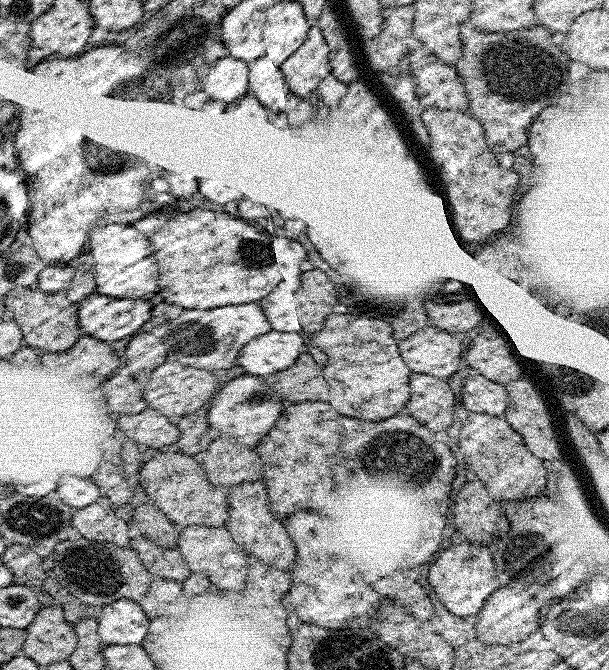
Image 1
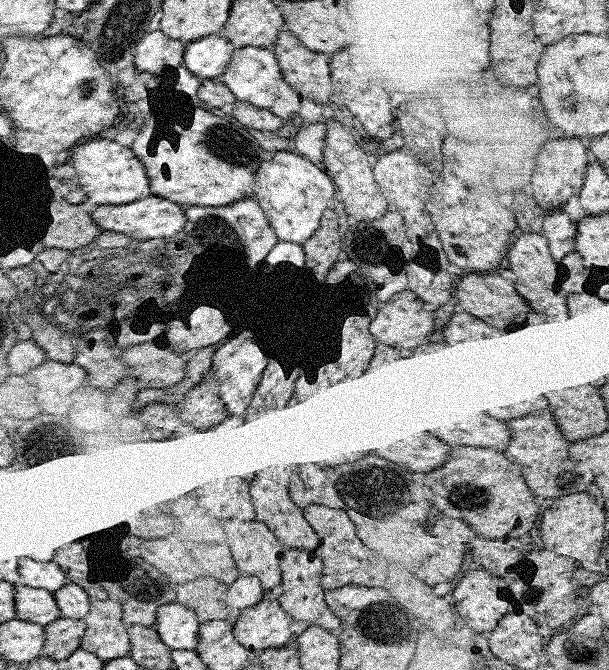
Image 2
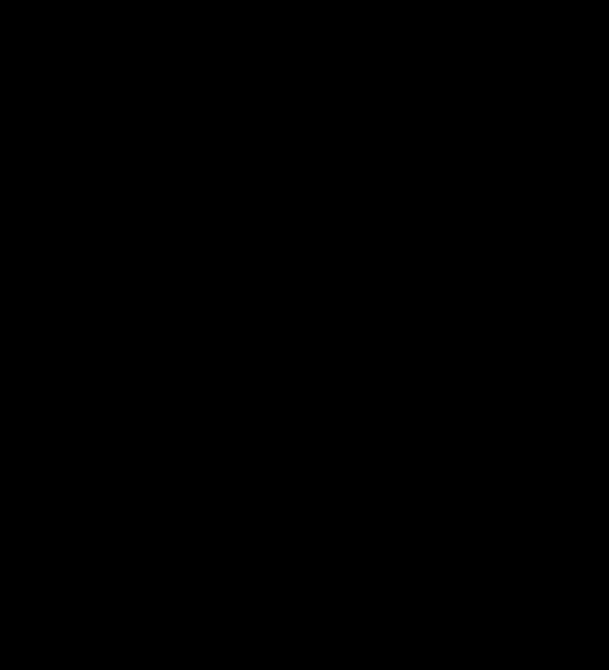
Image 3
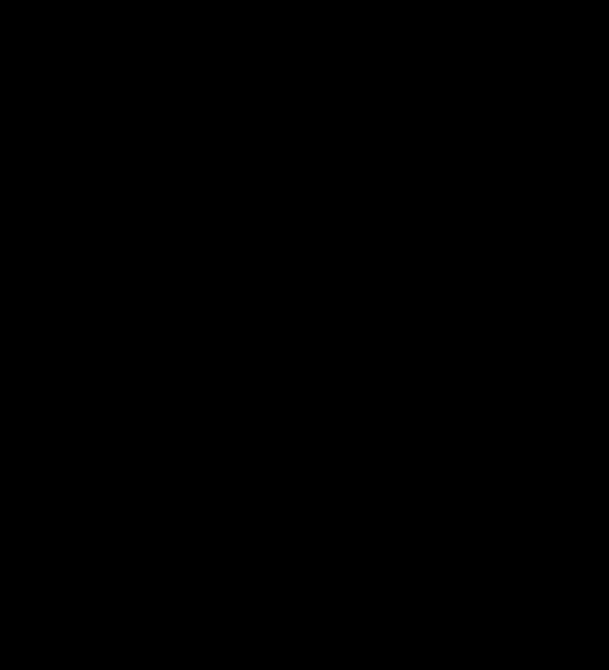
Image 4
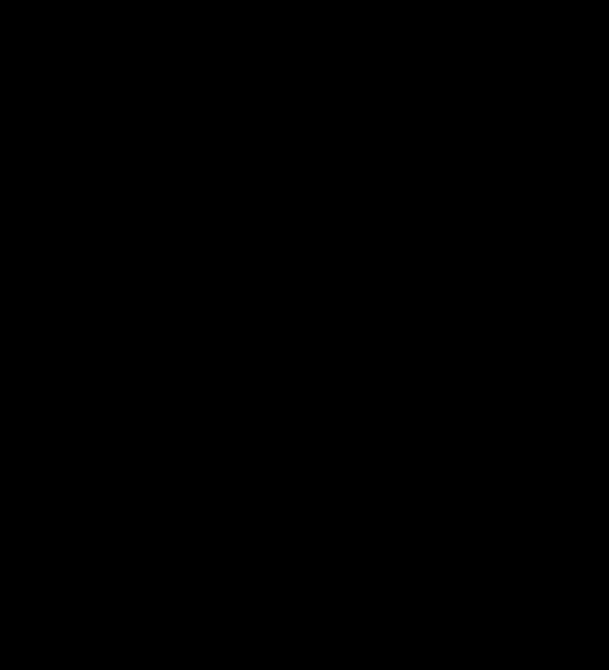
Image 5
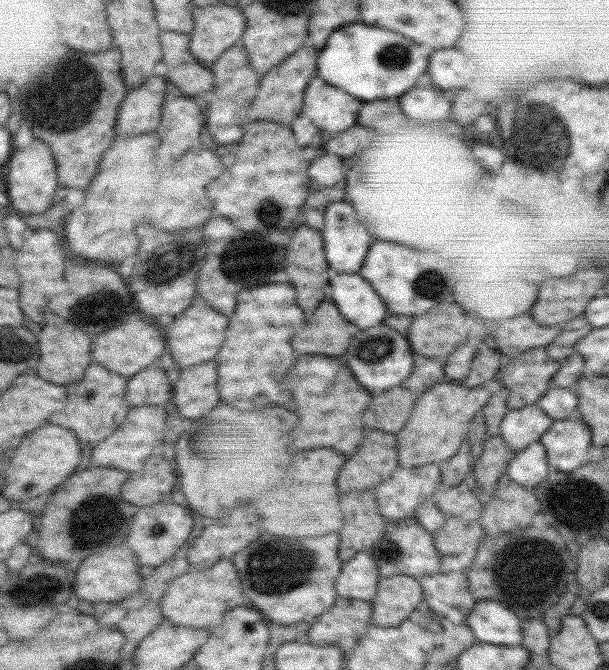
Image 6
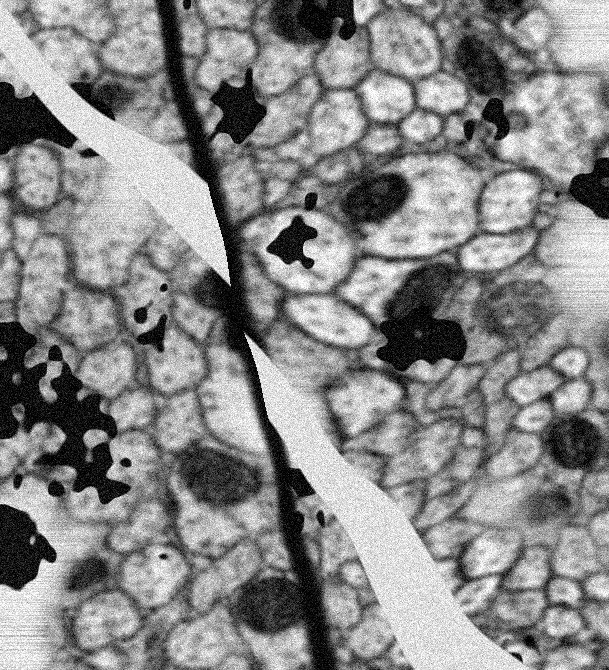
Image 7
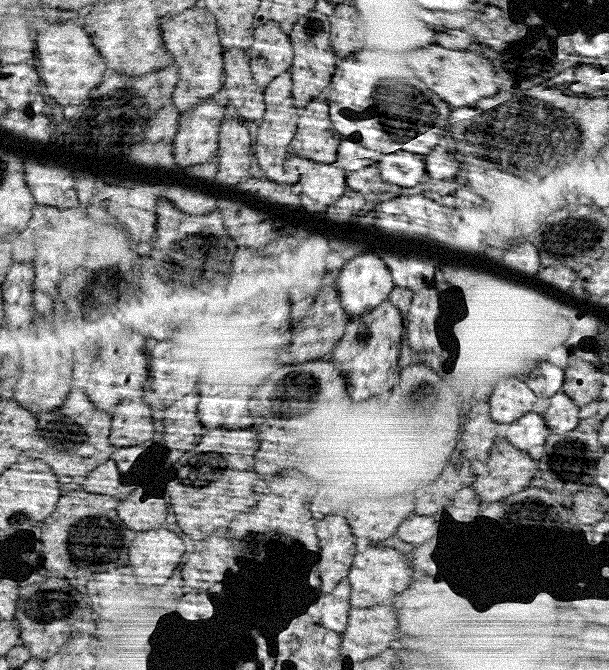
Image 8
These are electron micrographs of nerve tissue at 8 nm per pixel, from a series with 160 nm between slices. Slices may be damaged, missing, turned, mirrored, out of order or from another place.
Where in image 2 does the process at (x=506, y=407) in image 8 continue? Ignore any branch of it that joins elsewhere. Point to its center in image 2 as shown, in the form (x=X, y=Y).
(x=61, y=380)

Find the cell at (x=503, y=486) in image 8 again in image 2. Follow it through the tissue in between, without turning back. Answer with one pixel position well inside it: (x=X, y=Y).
(x=140, y=518)

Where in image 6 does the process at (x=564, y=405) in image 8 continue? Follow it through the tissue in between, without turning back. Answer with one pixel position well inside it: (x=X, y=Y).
(x=567, y=444)

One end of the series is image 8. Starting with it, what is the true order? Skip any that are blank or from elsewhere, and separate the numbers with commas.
8, 6, 1, 7, 2

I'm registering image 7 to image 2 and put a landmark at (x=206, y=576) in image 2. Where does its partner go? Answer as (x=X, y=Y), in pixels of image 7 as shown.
(x=447, y=519)

